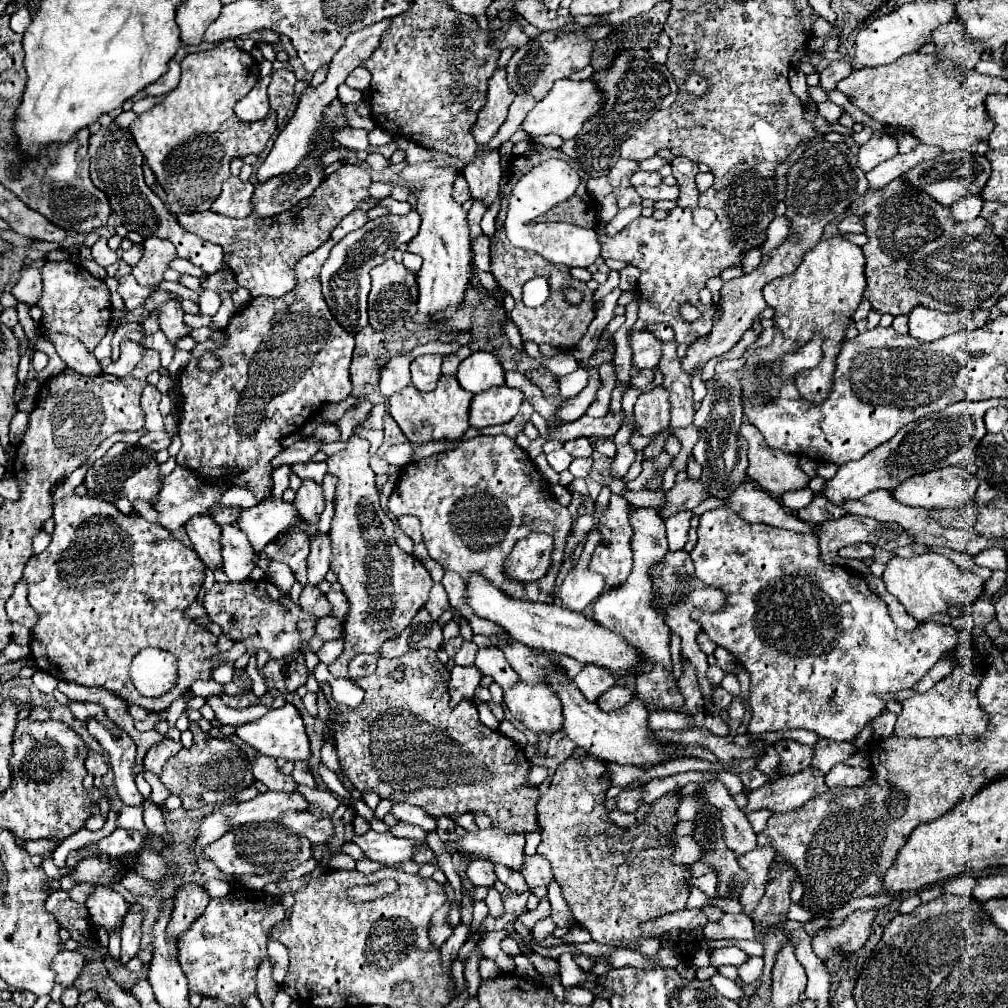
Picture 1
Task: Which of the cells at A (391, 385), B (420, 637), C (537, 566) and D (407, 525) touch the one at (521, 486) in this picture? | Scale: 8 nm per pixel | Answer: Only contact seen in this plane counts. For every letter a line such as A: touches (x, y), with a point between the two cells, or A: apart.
A: apart
B: apart
C: touches (550, 559)
D: touches (416, 517)

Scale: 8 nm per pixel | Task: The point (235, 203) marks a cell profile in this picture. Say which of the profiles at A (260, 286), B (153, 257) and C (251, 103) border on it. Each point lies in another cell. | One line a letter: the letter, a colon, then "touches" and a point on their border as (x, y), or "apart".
A: touches (230, 216)
B: apart
C: apart

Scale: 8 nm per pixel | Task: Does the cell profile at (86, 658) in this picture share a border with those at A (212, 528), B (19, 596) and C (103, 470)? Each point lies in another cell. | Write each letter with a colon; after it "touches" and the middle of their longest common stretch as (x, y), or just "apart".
A: touches (199, 557)
B: touches (30, 604)
C: touches (105, 500)

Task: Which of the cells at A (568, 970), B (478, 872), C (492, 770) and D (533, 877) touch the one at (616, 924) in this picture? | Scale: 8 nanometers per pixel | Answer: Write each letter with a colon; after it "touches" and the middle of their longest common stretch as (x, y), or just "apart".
A: apart
B: apart
C: touches (537, 812)
D: touches (548, 863)

